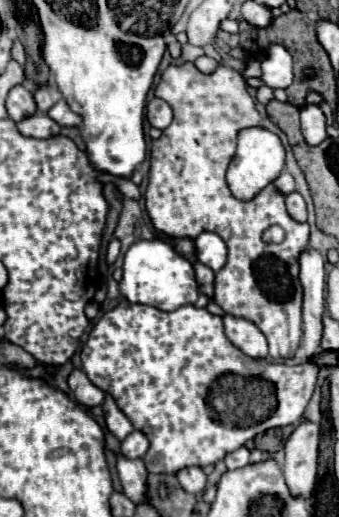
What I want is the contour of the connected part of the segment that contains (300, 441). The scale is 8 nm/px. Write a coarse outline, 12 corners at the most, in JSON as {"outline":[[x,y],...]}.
{"outline":[[302,420],[286,440],[284,478],[294,494],[316,486],[320,426]]}

